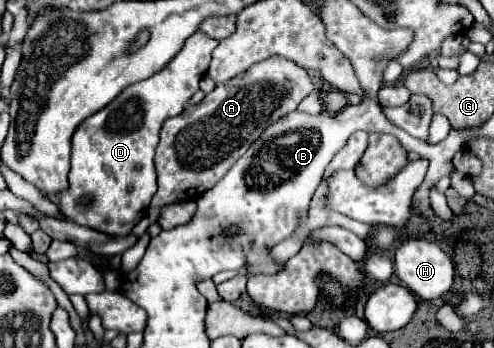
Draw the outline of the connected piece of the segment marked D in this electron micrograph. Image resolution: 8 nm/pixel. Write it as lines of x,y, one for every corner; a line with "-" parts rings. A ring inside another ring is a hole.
204,32
192,34
184,48
154,76
140,80
136,84
130,84
126,90
122,90
108,106
86,118
74,132
72,136
72,166
68,172
68,188
64,192
56,192
48,196
60,210
60,214
80,226
88,226
92,230
100,230
106,234
130,234
130,230
144,218
146,208
150,206
152,196
156,194
156,170
154,170
154,150
158,146
158,132
160,126
164,124
166,118
178,116
192,94
198,90
198,82
206,74
210,60
212,60
212,50
220,42
206,36
-
82,196
92,196
88,208
80,208
78,200

